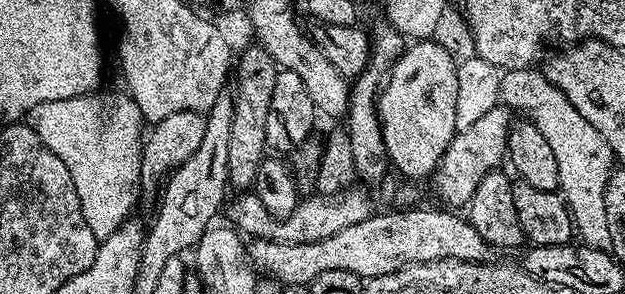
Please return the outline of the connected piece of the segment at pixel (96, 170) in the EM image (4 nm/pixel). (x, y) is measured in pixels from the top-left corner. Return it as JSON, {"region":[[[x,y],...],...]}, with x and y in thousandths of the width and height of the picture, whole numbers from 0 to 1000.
{"region":[[[205,323],[184,333],[176,357],[155,327],[62,350],[43,388],[43,418],[74,500],[101,541],[131,745],[157,813],[166,813],[208,738],[222,673],[229,401]]]}

